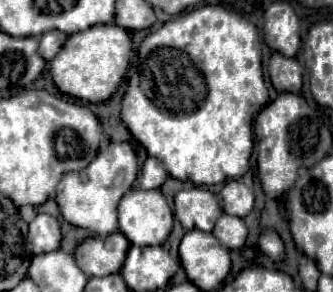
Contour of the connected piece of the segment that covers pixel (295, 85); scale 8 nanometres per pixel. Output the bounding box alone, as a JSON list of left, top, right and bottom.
[269,53,301,93]

